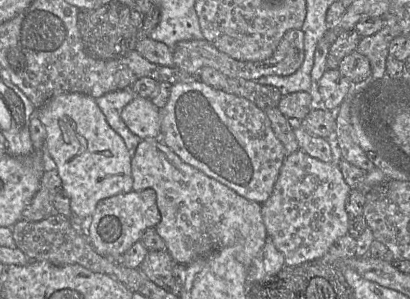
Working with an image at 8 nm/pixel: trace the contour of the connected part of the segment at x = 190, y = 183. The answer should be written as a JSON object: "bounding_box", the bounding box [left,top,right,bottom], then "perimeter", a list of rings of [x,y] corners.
{"bounding_box":[131,138,267,269],"perimeter":[[[160,138],[140,141],[131,160],[133,190],[152,188],[156,192],[161,220],[155,227],[164,240],[167,251],[176,264],[190,264],[217,250],[231,247],[237,250],[237,260],[248,269],[267,240],[267,230],[262,217],[262,204],[248,200],[219,181],[182,161]]]}

